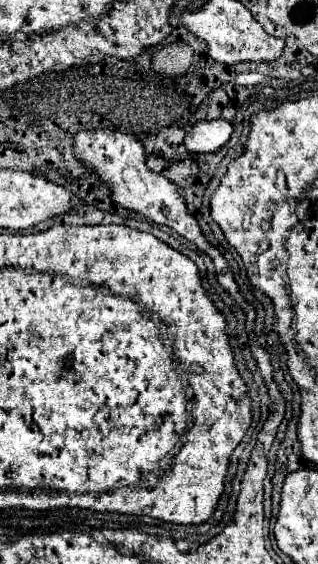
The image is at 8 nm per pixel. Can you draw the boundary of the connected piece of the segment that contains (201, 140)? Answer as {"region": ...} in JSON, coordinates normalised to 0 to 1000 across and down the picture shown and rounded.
{"region":[[[704,211],[623,215],[579,243],[579,257],[604,271],[686,268],[730,239],[730,222]]]}

